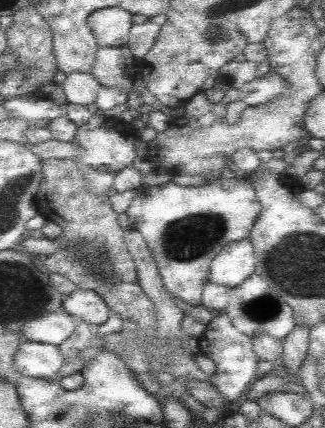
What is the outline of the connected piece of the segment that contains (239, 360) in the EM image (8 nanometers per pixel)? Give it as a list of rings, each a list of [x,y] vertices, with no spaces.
[[[216,312],[215,318],[198,337],[198,348],[201,354],[216,364],[216,374],[209,377],[210,384],[224,395],[229,408],[237,406],[251,381],[259,376],[255,368],[260,360],[252,349],[252,337],[237,329],[230,315]]]

